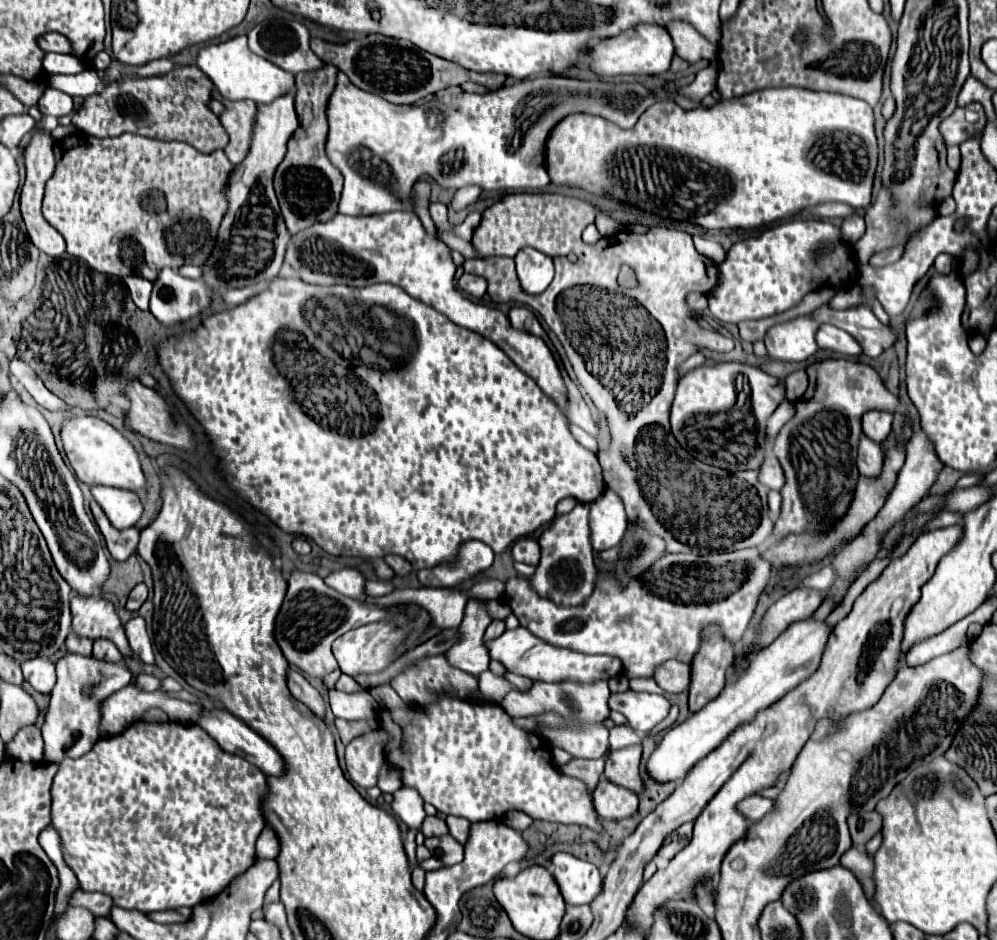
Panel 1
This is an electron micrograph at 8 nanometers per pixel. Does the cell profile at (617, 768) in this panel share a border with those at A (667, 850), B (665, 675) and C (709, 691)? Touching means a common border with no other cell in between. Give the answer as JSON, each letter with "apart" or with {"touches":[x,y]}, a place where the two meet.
{"A":"apart","B":"apart","C":"apart"}

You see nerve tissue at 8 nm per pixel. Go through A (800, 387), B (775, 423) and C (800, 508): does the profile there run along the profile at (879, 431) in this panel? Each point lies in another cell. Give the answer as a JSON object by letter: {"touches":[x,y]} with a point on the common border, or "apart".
{"A":"apart","B":"apart","C":{"touches":[872,410]}}

